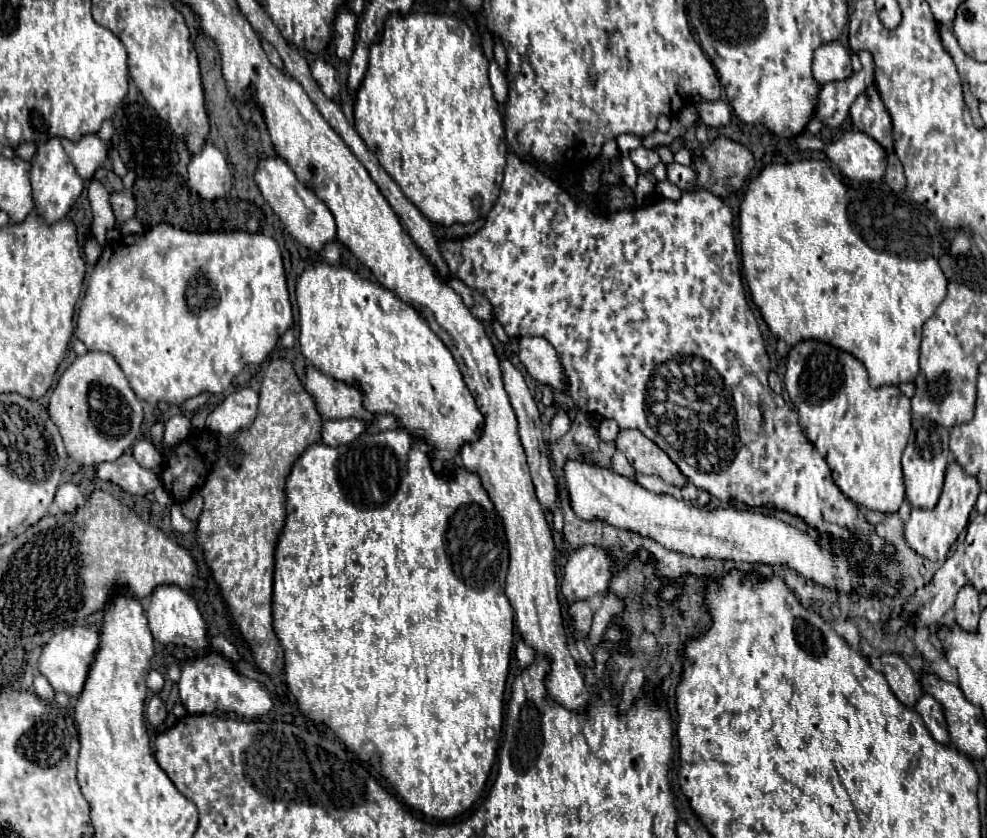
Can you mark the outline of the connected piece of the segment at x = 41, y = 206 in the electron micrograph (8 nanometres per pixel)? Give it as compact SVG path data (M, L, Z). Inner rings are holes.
M52 138L48 142L38 144L36 154L32 158L32 188L34 188L34 202L36 202L36 214L44 220L44 224L54 224L66 216L66 212L72 208L76 198L80 196L84 184L82 178L76 174L72 162L68 160L68 154L62 150L62 144L58 138Z

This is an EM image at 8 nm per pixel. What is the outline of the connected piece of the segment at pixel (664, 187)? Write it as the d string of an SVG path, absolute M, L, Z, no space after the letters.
M664 180L664 182L656 182L656 192L660 192L664 198L672 198L672 200L678 200L680 198L680 188L676 188L672 182Z

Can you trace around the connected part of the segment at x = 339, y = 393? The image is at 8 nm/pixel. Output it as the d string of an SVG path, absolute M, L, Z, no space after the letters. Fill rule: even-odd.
M306 368L306 392L316 400L316 410L324 420L336 418L358 418L370 422L374 416L364 410L358 388L322 374L318 368Z

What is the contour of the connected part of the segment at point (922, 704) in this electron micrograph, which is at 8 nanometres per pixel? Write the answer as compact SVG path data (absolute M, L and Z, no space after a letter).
M922 694L914 706L914 710L922 716L926 728L930 730L930 734L934 736L934 740L938 740L940 744L948 744L950 736L948 736L948 726L944 720L944 712L942 706L930 696L930 694Z

